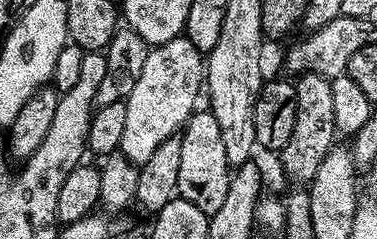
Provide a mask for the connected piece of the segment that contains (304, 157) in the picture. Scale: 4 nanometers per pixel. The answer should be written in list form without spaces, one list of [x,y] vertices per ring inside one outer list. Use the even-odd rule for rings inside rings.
[[[300,74],[295,82],[297,92],[297,124],[293,124],[293,136],[289,136],[289,144],[278,151],[277,158],[283,170],[295,182],[310,184],[313,176],[317,176],[317,168],[321,168],[321,160],[331,147],[336,145],[337,131],[333,120],[333,88],[331,79],[319,74]]]

